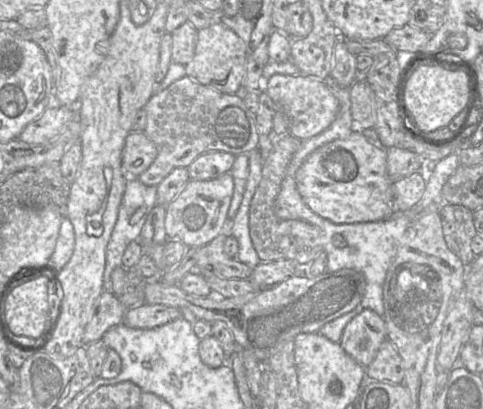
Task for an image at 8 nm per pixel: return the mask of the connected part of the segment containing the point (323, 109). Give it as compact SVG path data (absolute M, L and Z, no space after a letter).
M275 74L267 80L265 92L273 100L277 111L286 118L288 132L300 140L311 138L324 131L339 112L339 102L330 88L324 80L314 76Z

